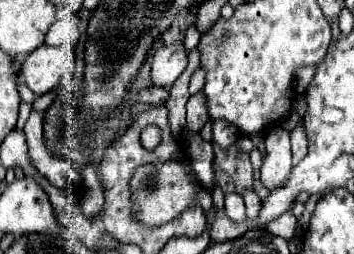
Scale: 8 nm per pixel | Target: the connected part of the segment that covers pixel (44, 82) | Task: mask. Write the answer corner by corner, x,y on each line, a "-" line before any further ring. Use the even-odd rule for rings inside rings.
42,45
26,57
20,75
24,83
40,97
52,91
62,75
72,73
74,65
76,65
74,47

